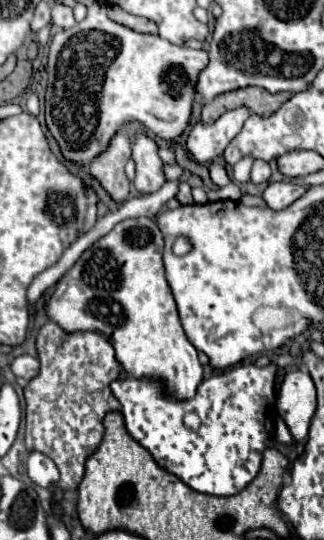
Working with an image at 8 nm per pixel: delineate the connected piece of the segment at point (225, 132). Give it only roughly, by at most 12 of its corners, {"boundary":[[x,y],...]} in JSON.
{"boundary":[[248,107],[222,113],[212,125],[194,123],[188,153],[196,163],[220,159],[242,131]]}

